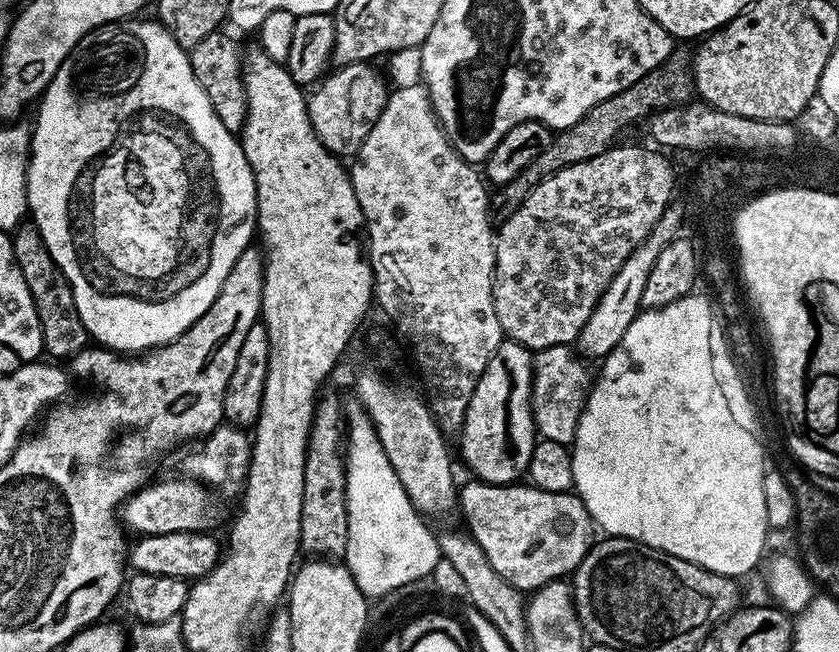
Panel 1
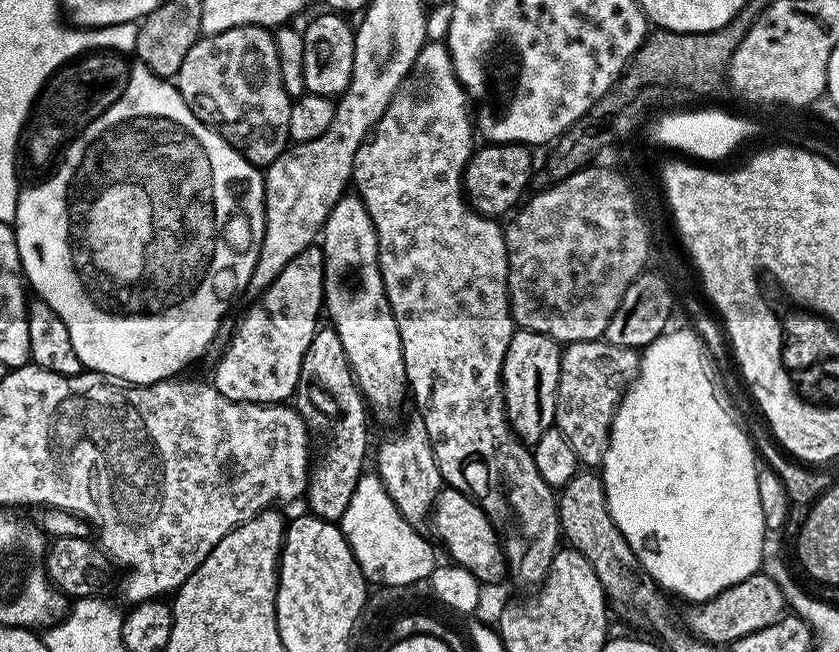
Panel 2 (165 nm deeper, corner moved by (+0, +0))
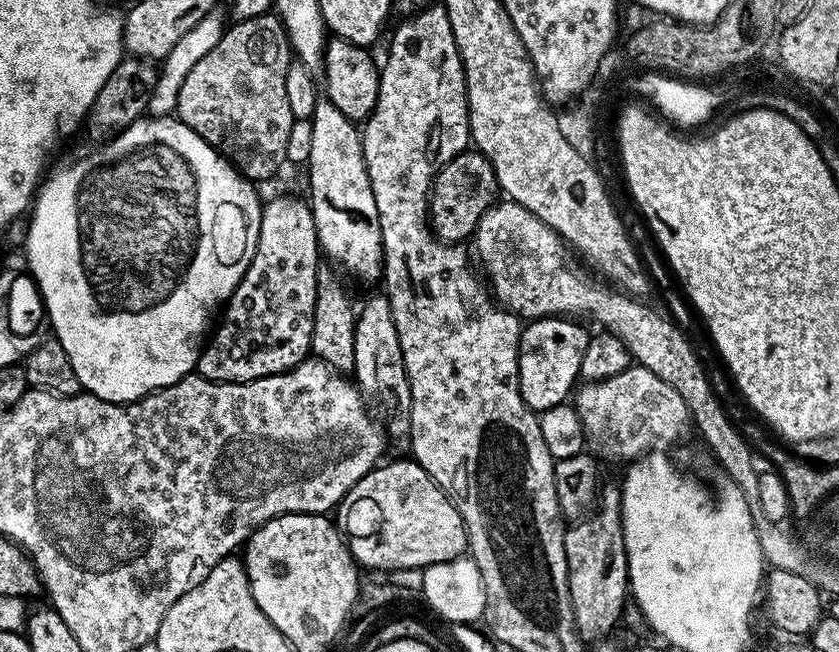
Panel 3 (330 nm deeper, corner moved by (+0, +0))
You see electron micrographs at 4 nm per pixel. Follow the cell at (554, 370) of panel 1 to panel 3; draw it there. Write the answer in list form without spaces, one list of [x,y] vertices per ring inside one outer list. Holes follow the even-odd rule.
[[[639,366],[622,370],[614,378],[581,383],[574,392],[574,406],[584,427],[587,447],[596,454],[612,452],[616,460],[635,462],[653,451],[659,440],[672,444],[694,428],[682,394],[674,386],[666,386],[658,374]]]

